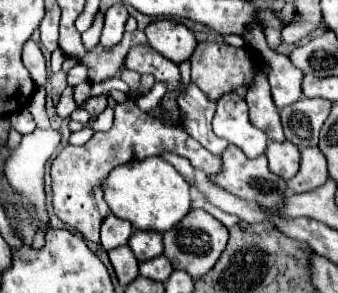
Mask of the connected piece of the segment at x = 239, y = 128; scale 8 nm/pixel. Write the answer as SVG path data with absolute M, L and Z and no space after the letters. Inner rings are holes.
M226 94L218 100L218 110L212 120L214 134L236 144L248 158L256 158L266 152L268 138L262 130L254 128L248 120L248 106L242 96Z

